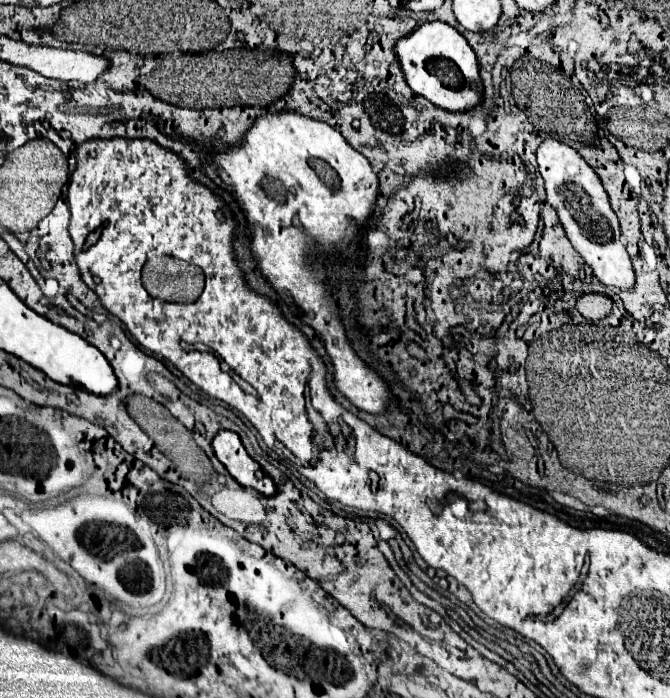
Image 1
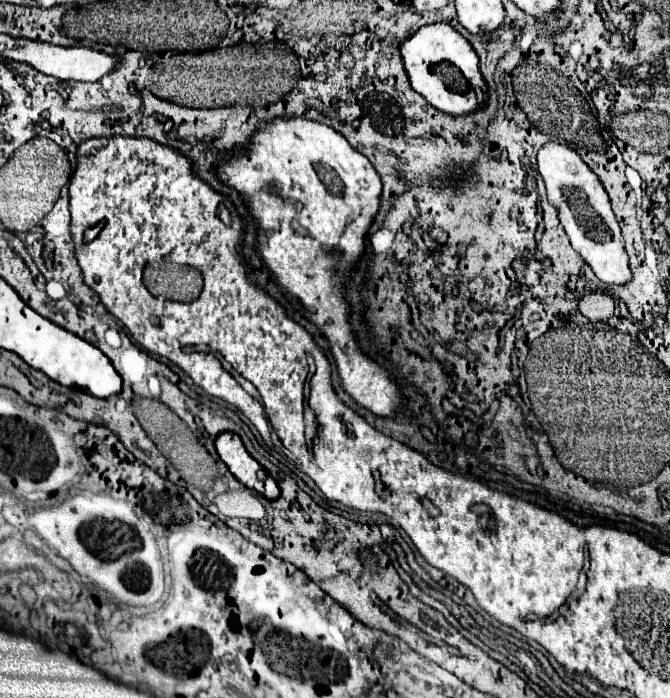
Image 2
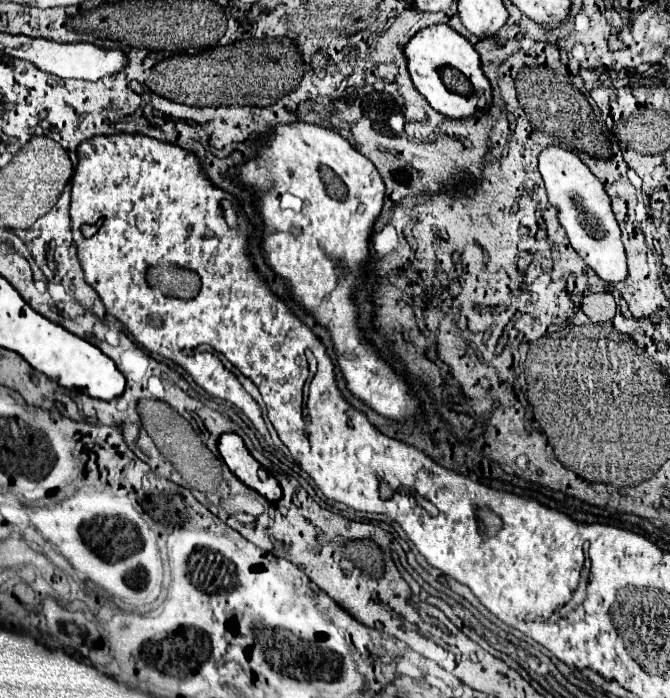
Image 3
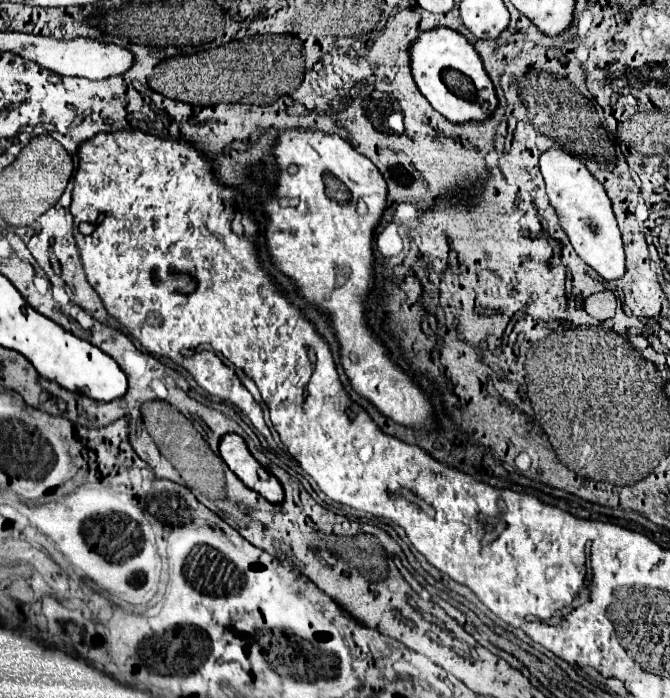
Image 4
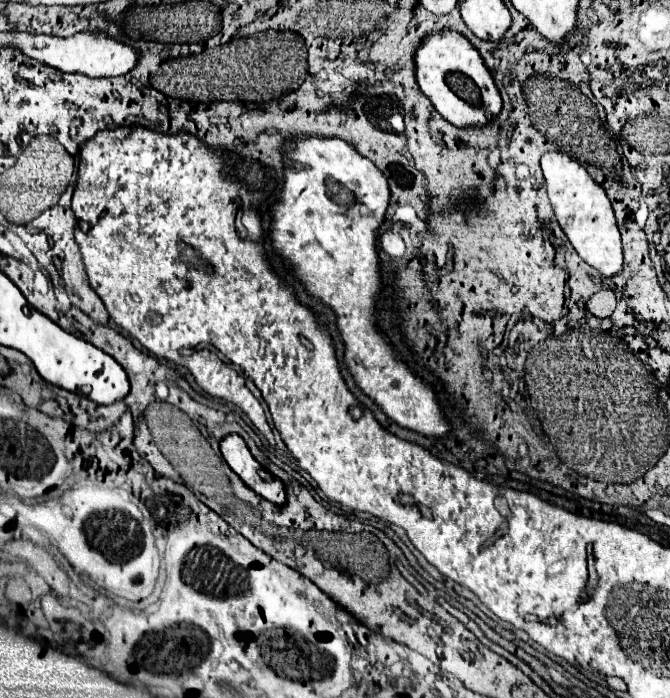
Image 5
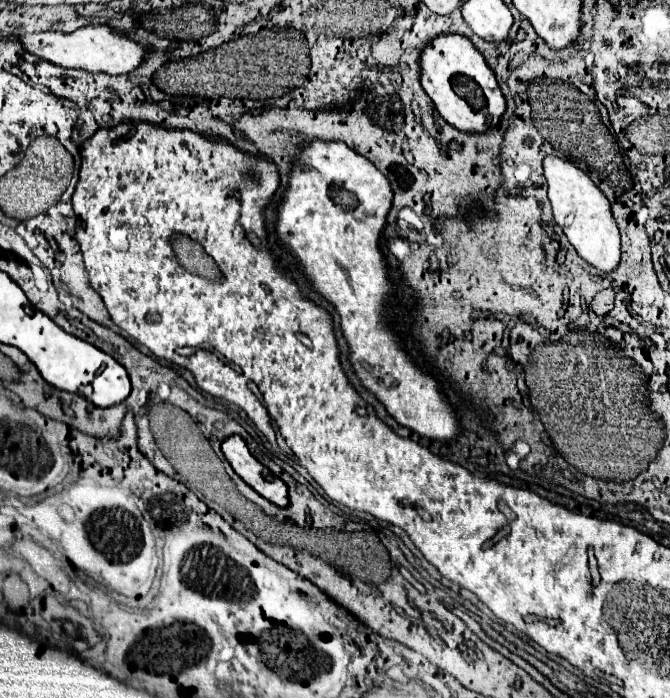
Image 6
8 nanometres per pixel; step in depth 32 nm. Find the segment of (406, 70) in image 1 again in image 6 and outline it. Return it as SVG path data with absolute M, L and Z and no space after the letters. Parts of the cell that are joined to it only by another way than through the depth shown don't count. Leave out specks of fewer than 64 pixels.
M440 34L432 38L420 54L420 84L434 102L440 116L464 132L484 132L500 122L506 100L498 88L494 72L474 44L460 34Z

